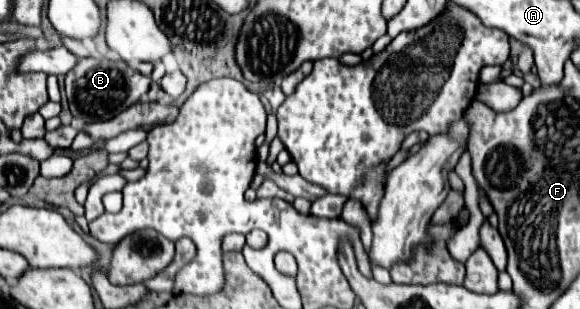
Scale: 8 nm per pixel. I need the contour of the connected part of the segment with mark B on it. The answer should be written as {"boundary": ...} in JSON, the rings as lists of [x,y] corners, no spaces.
{"boundary":[[[82,58],[80,64],[66,76],[66,96],[70,102],[72,116],[84,122],[108,120],[122,110],[130,108],[146,94],[150,88],[150,78],[132,70],[124,60],[106,60],[106,58]]]}

